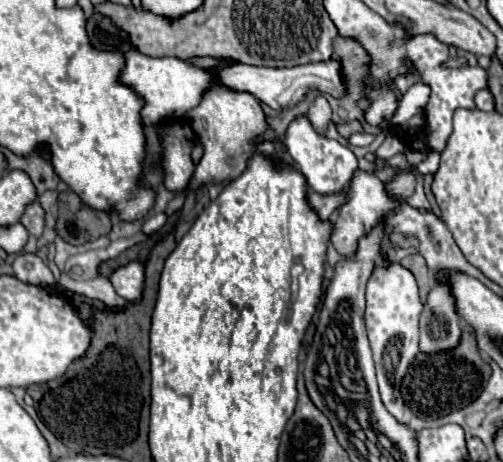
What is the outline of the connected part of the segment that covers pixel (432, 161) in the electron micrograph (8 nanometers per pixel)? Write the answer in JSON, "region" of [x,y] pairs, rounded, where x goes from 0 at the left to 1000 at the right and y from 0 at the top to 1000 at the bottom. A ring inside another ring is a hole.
{"region":[[[855,327],[849,342],[829,359],[829,368],[839,379],[863,377],[875,355],[875,333]]]}

